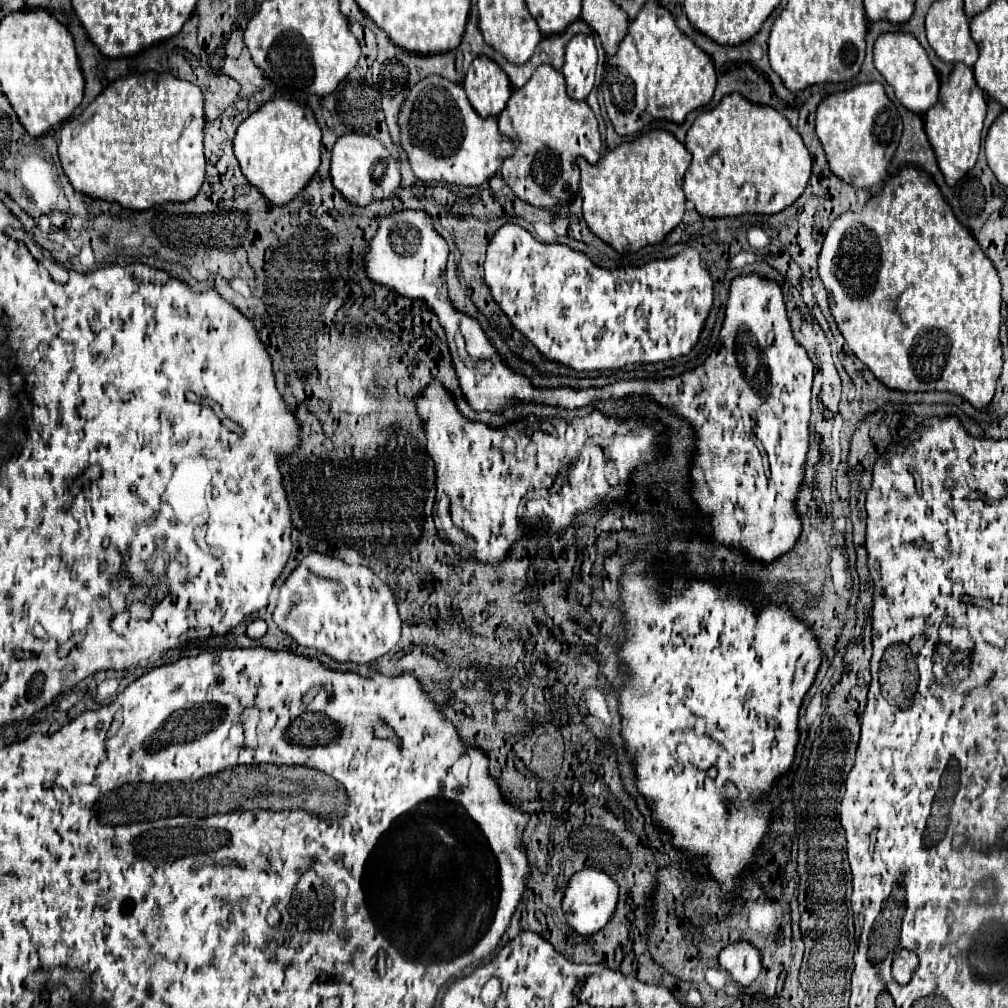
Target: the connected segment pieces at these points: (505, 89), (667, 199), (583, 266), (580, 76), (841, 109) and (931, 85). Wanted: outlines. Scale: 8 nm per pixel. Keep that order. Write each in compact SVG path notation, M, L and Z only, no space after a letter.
M477 56L473 60L463 80L463 88L467 90L467 98L475 112L483 118L497 116L513 92L511 82L501 66L485 56Z
M651 130L633 142L623 142L609 150L597 164L577 158L587 226L617 252L637 252L647 244L661 242L683 218L683 174L689 162L689 150L667 130Z
M503 224L497 234L493 234L493 238L489 240L487 246L487 258L485 258L485 282L491 288L491 294L495 298L495 302L501 306L501 310L507 314L507 318L513 322L513 326L517 330L521 330L537 348L539 352L559 364L571 366L575 370L613 370L613 368L621 368L625 364L647 364L647 362L661 362L661 360L669 360L669 358L677 358L687 354L695 342L699 340L699 332L703 328L703 322L711 310L713 304L713 282L711 276L707 272L707 266L701 262L699 252L693 250L691 246L685 248L681 254L665 258L665 260L655 260L649 262L641 268L619 268L619 270L607 270L607 268L599 268L595 266L583 252L575 252L565 244L545 244L535 240L525 228L521 228L519 224Z
M587 34L573 36L565 48L565 64L561 68L567 82L569 98L573 100L587 98L587 94L593 88L595 66L597 66L597 50L593 38Z
M879 82L859 84L845 92L827 96L817 108L817 136L827 154L829 168L853 188L879 184L901 138L901 116Z
M885 32L875 40L873 48L873 60L875 68L883 74L883 78L893 86L895 96L899 102L909 108L915 114L925 114L933 102L937 102L939 96L939 78L935 74L933 64L929 62L929 56L925 48L913 38L913 34L901 34L901 32Z

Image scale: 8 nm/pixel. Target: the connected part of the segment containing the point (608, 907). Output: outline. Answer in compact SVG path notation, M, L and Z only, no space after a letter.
M585 868L577 872L565 890L563 896L563 912L571 928L581 936L593 936L595 932L603 930L611 920L619 904L619 884L609 878L605 872L595 868Z

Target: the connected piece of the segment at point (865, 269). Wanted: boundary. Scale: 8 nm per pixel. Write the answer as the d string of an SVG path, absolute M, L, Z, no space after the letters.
M907 166L899 174L887 180L883 190L875 194L861 212L845 212L841 214L829 228L823 250L819 254L819 278L829 294L829 308L831 314L849 344L851 352L881 380L887 388L901 390L901 392L931 392L931 390L941 390L941 392L953 392L965 398L973 408L985 408L995 394L995 384L1001 374L1003 366L1003 352L1001 352L1001 342L999 342L999 324L1001 324L1001 282L997 276L997 270L993 262L985 256L985 252L979 248L975 236L971 230L965 230L953 216L951 208L943 200L937 184L933 178L917 168L917 166Z

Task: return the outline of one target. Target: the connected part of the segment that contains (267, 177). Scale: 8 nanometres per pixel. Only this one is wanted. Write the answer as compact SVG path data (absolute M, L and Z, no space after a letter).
M277 95L245 118L235 134L233 150L247 180L273 204L285 204L299 194L319 168L321 130L313 112L297 101Z

